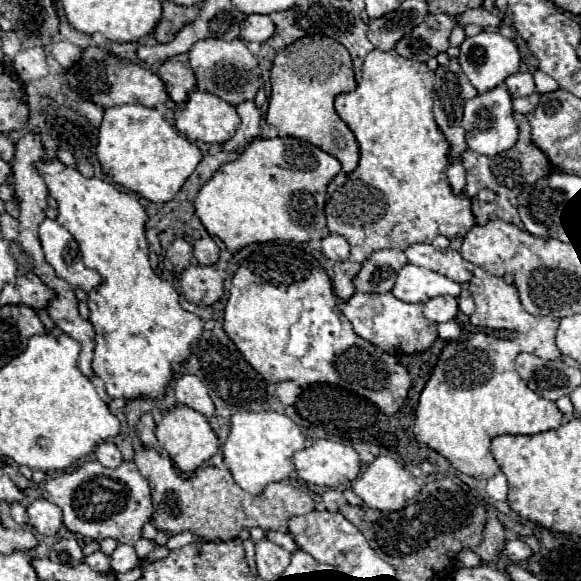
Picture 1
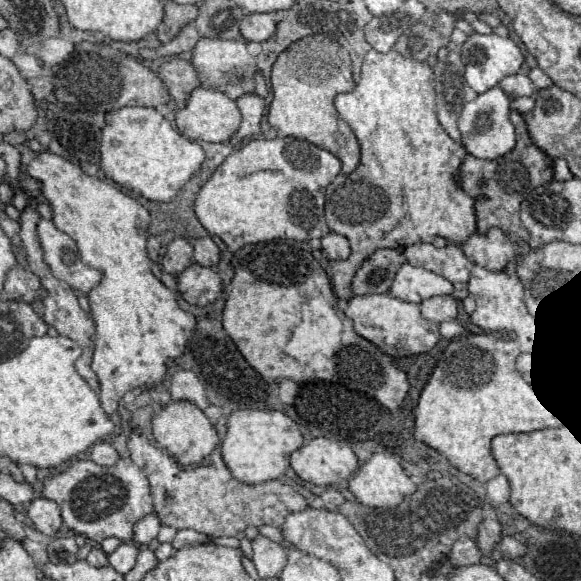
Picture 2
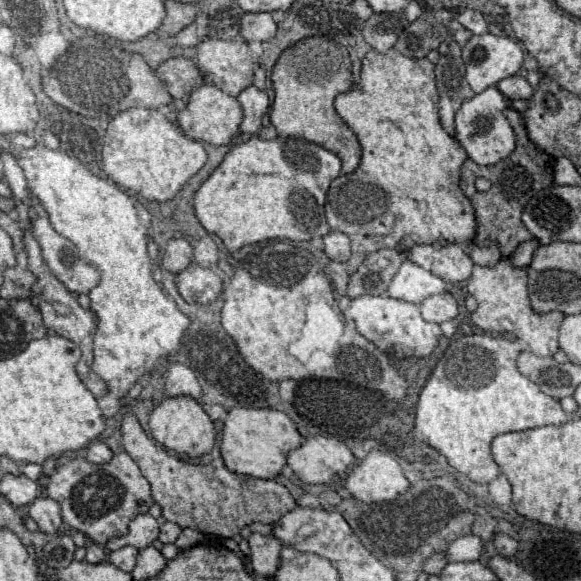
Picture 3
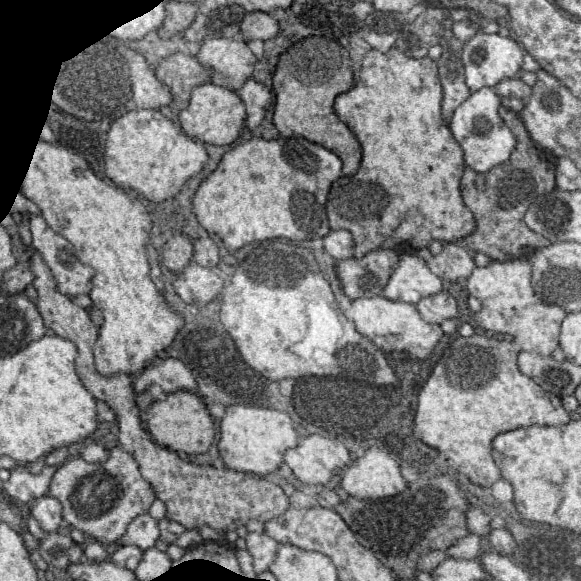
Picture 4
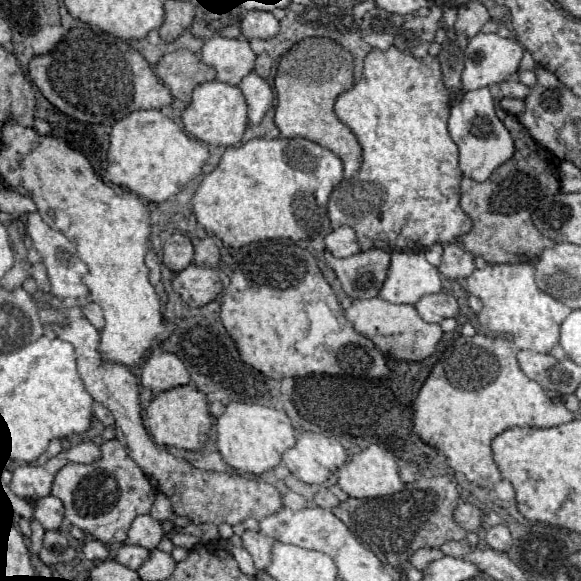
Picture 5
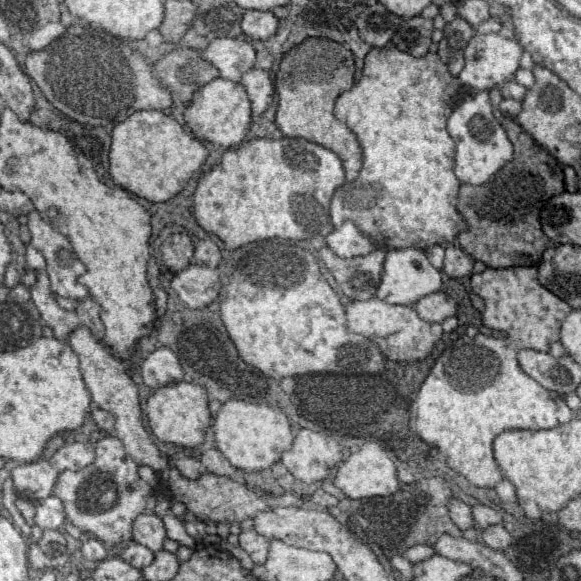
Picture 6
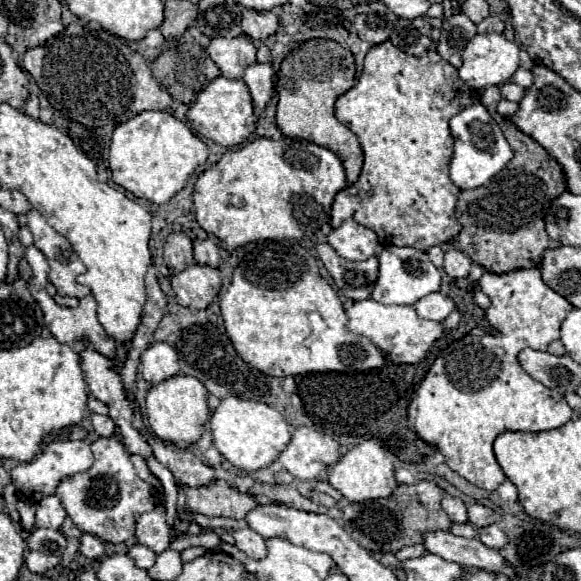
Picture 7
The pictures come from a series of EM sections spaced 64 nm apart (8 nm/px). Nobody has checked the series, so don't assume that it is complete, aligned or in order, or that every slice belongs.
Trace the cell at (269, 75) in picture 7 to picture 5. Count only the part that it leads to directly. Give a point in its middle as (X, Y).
(257, 90)

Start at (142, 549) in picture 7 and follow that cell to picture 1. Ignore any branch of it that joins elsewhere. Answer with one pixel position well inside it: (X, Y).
(123, 560)

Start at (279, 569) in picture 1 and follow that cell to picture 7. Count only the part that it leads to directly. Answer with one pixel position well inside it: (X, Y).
(252, 545)

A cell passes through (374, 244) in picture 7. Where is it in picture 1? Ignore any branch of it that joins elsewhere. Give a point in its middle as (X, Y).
(335, 247)

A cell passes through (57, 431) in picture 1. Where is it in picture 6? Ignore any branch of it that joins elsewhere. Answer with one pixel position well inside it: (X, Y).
(21, 398)

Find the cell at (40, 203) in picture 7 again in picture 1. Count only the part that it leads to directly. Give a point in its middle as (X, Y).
(140, 330)

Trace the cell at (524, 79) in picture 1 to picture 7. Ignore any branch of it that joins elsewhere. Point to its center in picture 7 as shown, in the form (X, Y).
(510, 91)

